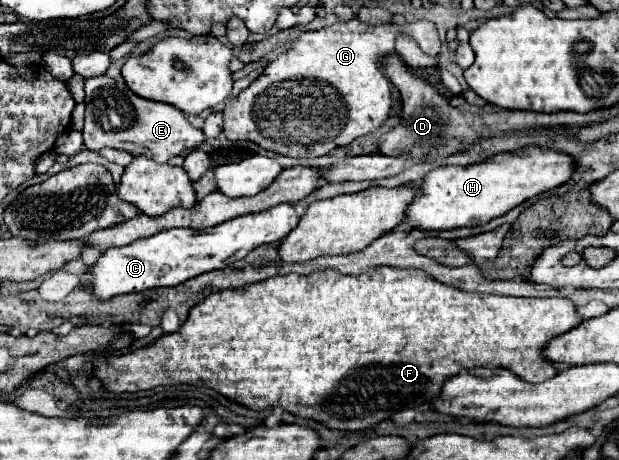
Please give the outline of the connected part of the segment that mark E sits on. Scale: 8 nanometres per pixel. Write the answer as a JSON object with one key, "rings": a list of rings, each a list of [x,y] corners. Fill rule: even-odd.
{"rings":[[[97,75],[85,79],[85,127],[83,141],[91,151],[99,151],[103,147],[113,147],[119,151],[127,151],[133,157],[145,155],[157,163],[167,163],[171,157],[189,153],[205,141],[203,131],[191,127],[187,115],[177,107],[149,101],[135,95],[125,81],[113,79],[109,75]]]}

